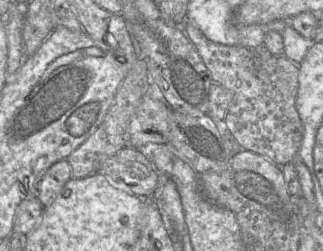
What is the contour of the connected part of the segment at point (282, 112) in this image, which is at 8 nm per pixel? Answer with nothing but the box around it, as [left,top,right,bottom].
[183,22,304,166]

